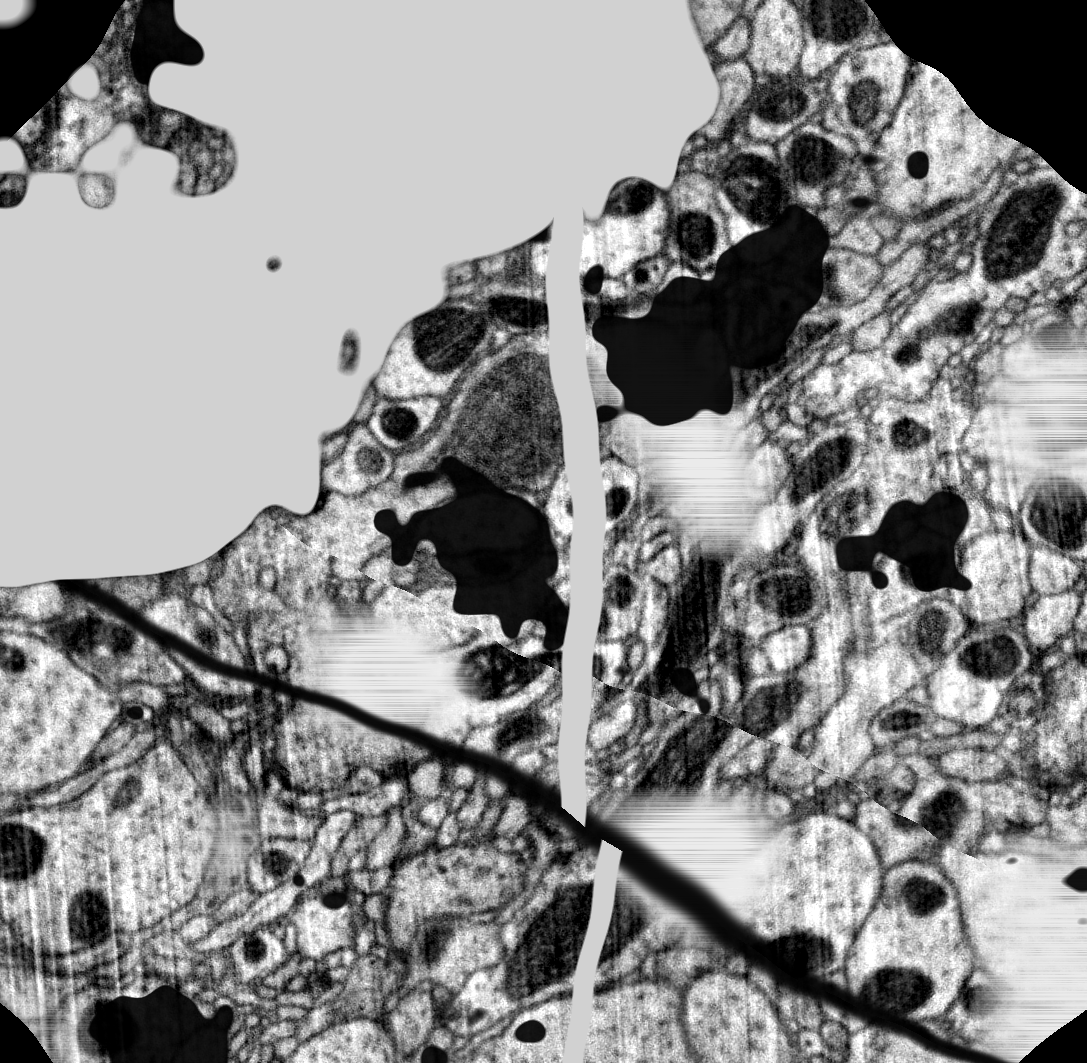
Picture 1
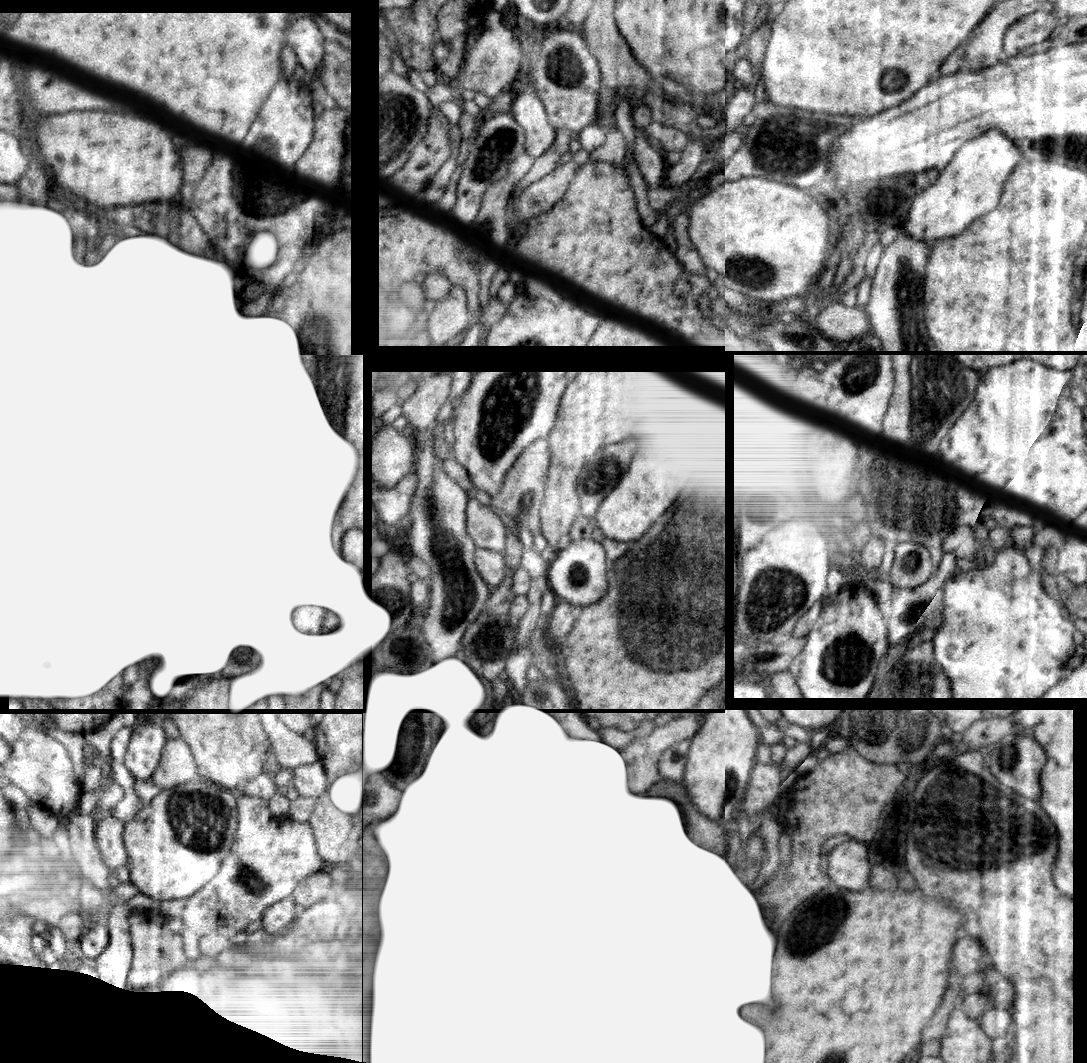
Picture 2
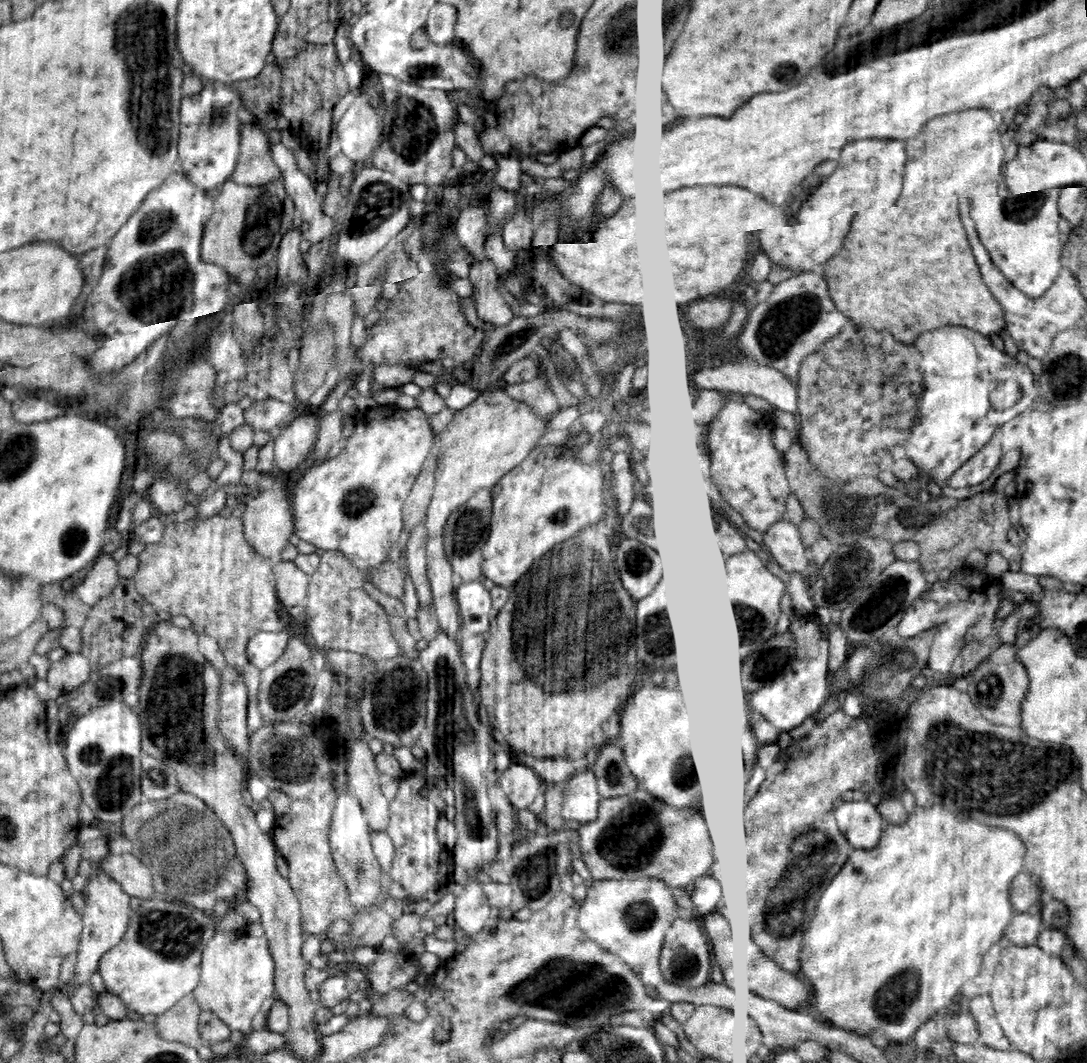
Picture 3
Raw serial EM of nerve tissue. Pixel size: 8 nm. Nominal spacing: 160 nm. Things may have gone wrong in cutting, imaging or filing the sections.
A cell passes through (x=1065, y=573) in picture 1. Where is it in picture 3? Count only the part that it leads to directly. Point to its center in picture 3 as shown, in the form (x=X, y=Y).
(x=130, y=875)

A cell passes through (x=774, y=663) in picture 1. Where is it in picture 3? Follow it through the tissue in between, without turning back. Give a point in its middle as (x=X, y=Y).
(x=266, y=648)

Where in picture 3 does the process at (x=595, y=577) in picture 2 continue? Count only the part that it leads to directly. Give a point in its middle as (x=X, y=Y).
(x=473, y=600)

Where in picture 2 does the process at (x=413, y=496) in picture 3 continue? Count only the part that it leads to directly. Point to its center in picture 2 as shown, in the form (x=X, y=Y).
(x=522, y=492)

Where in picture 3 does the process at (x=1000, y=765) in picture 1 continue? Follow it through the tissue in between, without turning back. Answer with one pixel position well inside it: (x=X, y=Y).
(x=70, y=674)

